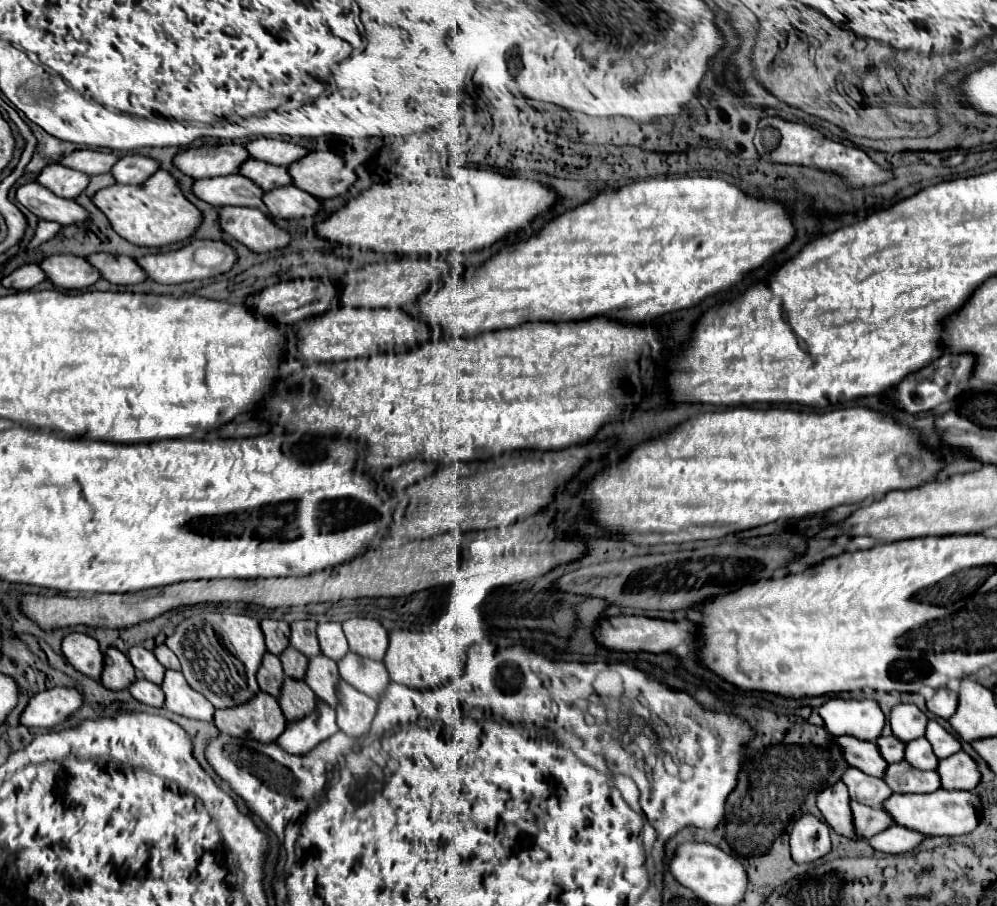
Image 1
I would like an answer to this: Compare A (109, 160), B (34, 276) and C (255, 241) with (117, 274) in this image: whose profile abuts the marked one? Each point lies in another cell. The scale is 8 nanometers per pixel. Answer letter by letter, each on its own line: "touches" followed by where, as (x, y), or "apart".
A: apart
B: apart
C: apart

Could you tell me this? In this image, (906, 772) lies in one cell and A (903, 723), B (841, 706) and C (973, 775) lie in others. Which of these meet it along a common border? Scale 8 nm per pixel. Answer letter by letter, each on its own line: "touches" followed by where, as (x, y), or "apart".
A: apart
B: apart
C: touches (939, 778)

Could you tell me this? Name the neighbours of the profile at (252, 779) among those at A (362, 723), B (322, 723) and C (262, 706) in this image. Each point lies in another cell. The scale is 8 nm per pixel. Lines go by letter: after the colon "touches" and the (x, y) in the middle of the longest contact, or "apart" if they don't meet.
A: touches (349, 734)
B: touches (309, 750)
C: touches (245, 737)

